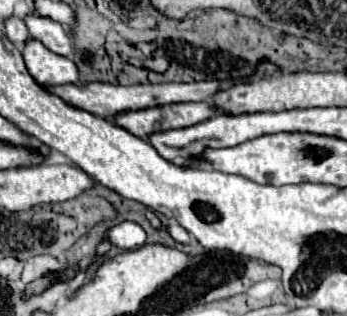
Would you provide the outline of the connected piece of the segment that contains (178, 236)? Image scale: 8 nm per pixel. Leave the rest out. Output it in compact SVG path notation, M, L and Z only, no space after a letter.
M177 222L170 223L169 226L167 226L167 232L169 232L169 236L171 236L175 242L179 242L179 244L189 244L189 242L191 242L189 232Z

